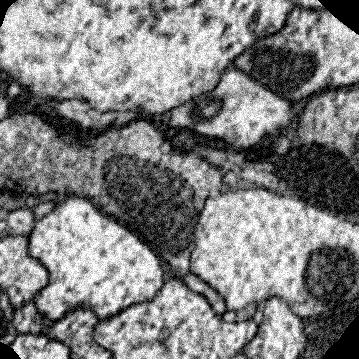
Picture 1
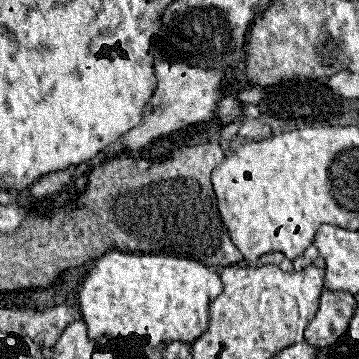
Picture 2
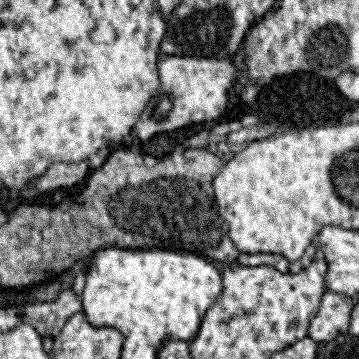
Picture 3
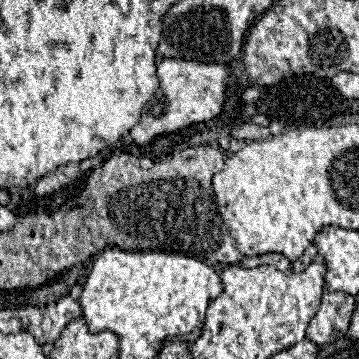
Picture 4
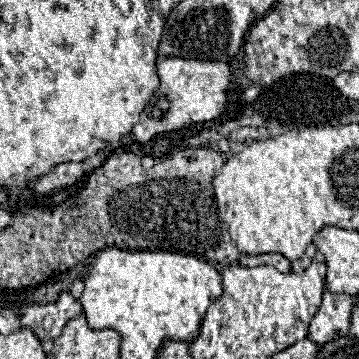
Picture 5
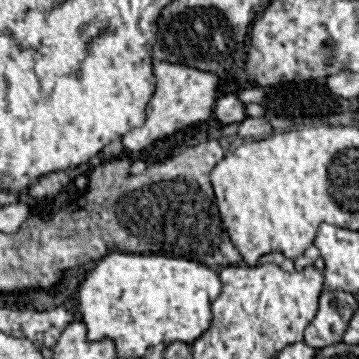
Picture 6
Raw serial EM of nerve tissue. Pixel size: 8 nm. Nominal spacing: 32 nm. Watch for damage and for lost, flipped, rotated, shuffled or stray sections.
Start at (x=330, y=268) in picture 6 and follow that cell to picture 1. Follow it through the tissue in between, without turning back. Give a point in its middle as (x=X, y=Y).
(x=280, y=342)

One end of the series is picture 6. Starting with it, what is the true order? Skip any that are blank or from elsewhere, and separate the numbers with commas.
6, 2, 4, 5, 3, 1

